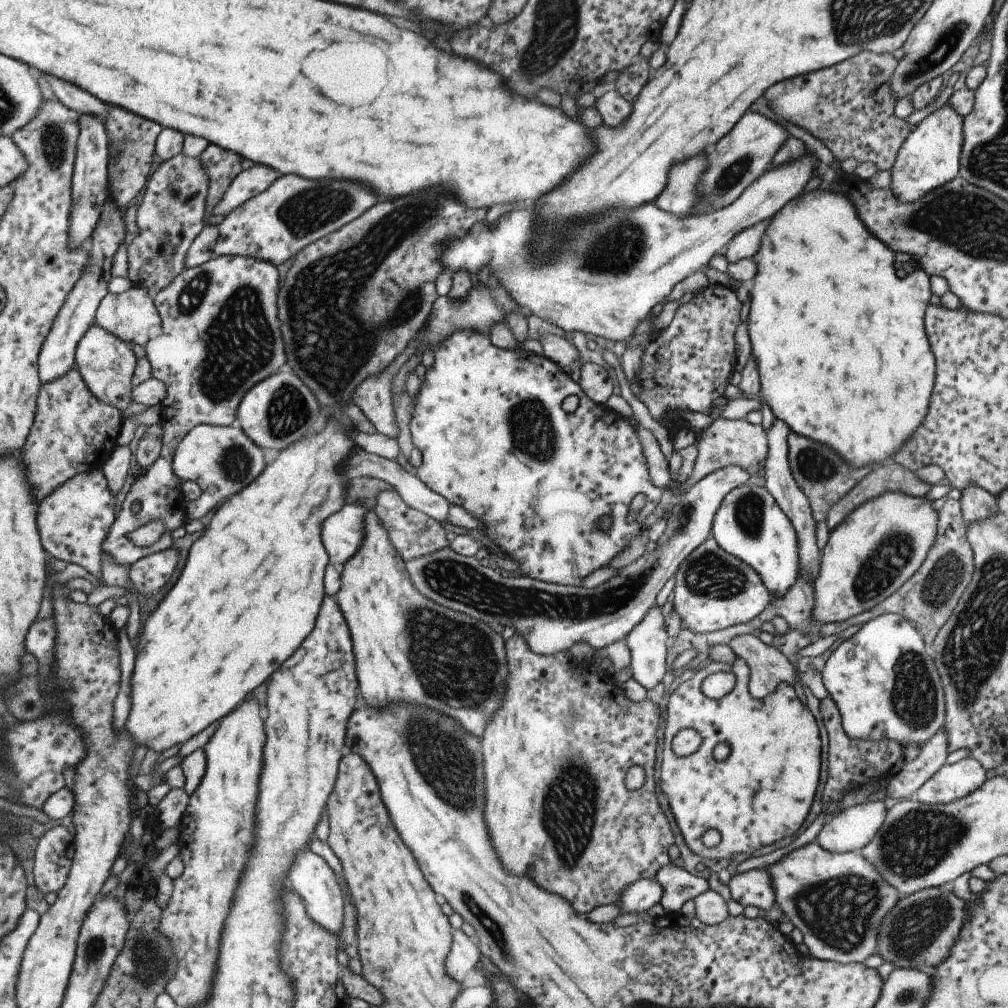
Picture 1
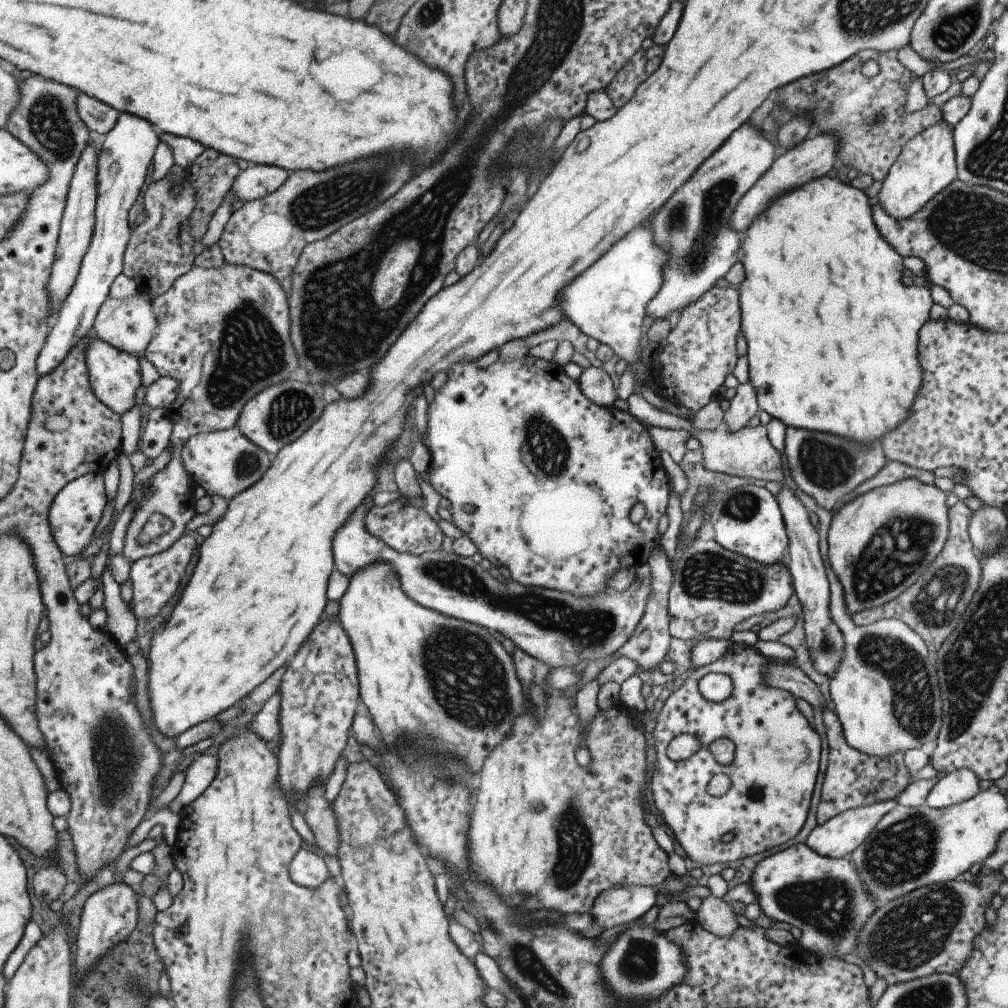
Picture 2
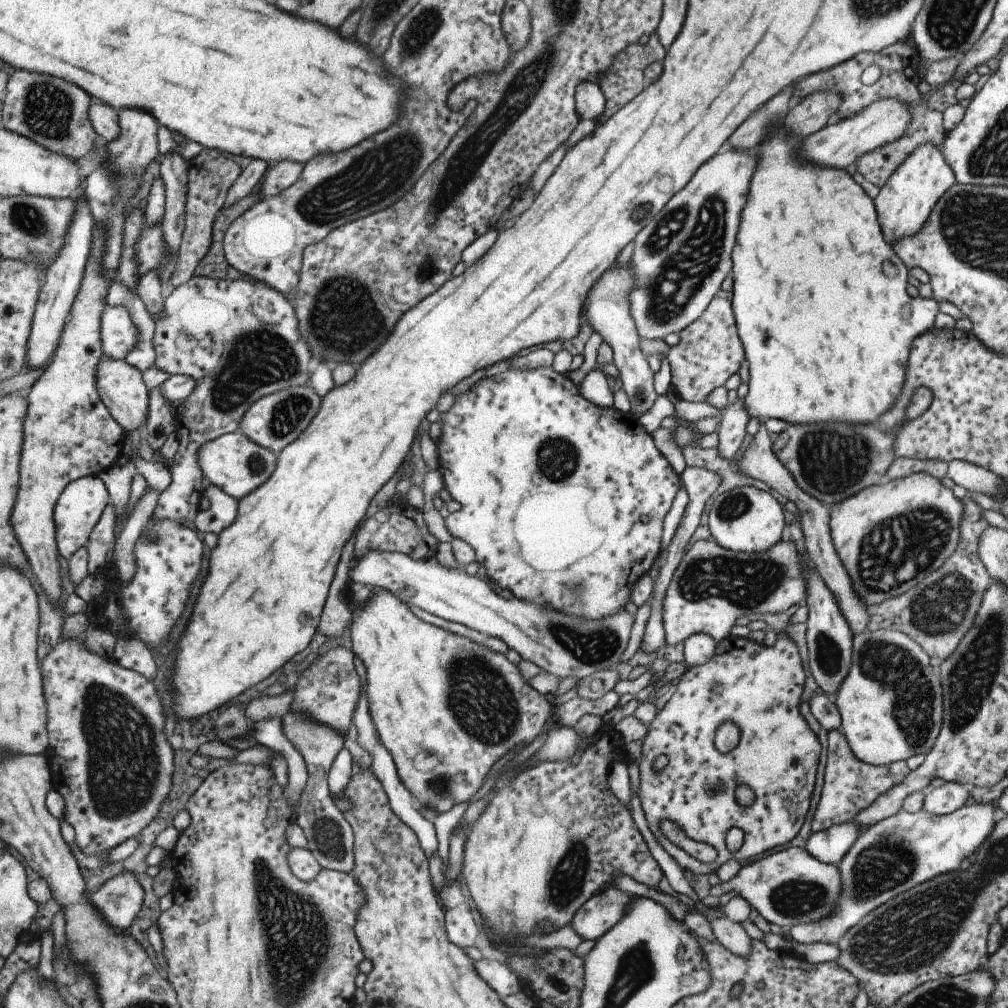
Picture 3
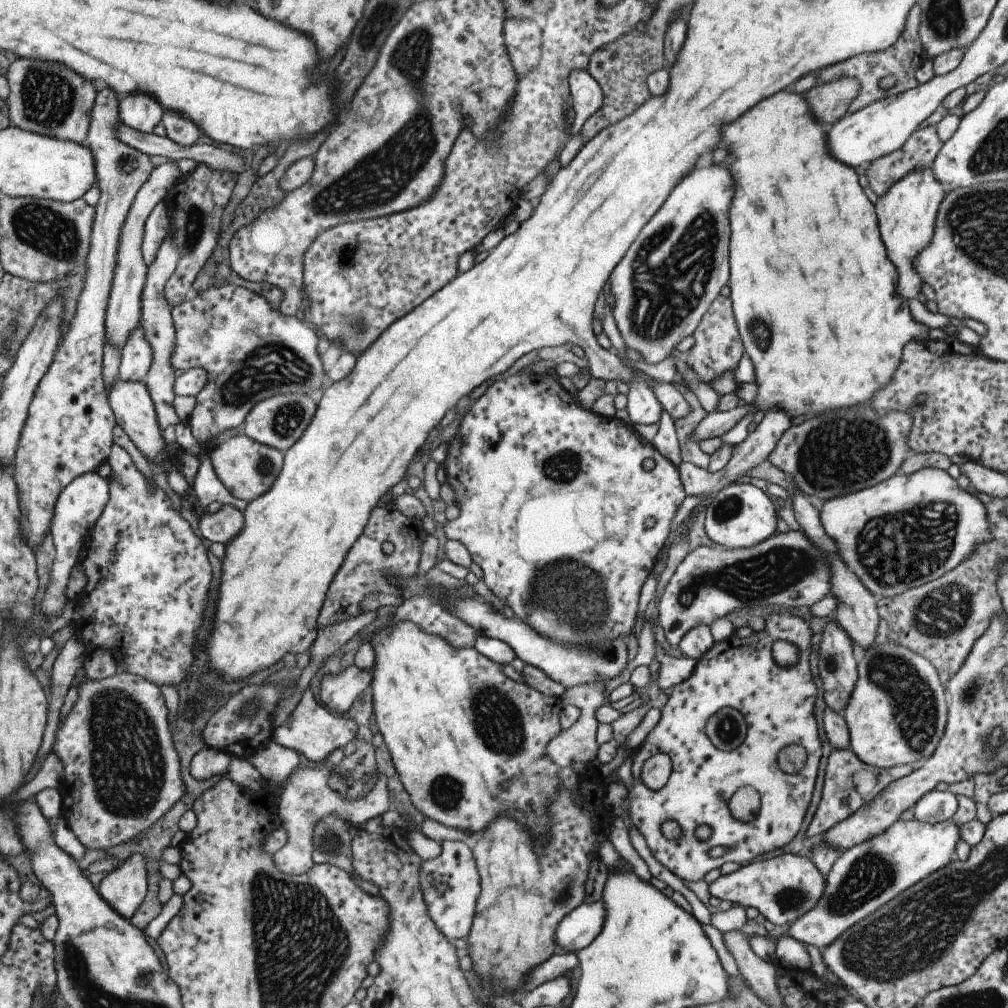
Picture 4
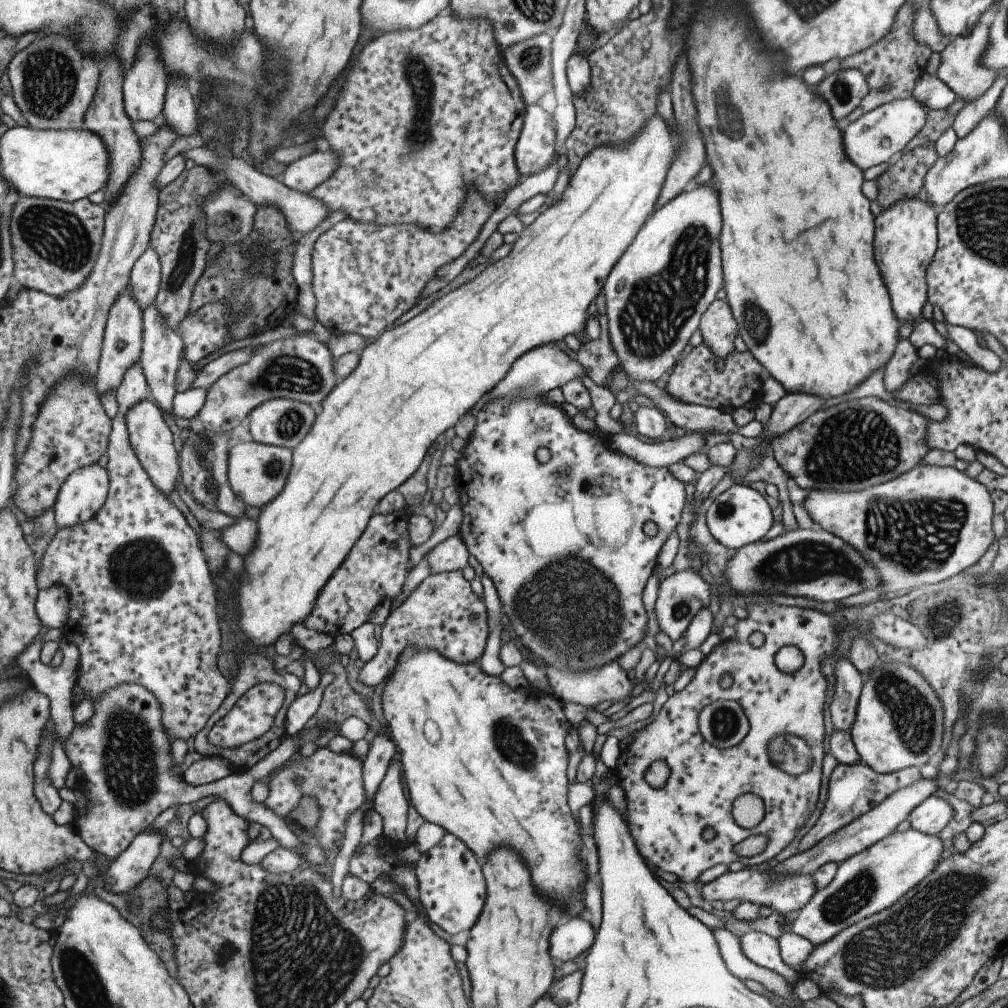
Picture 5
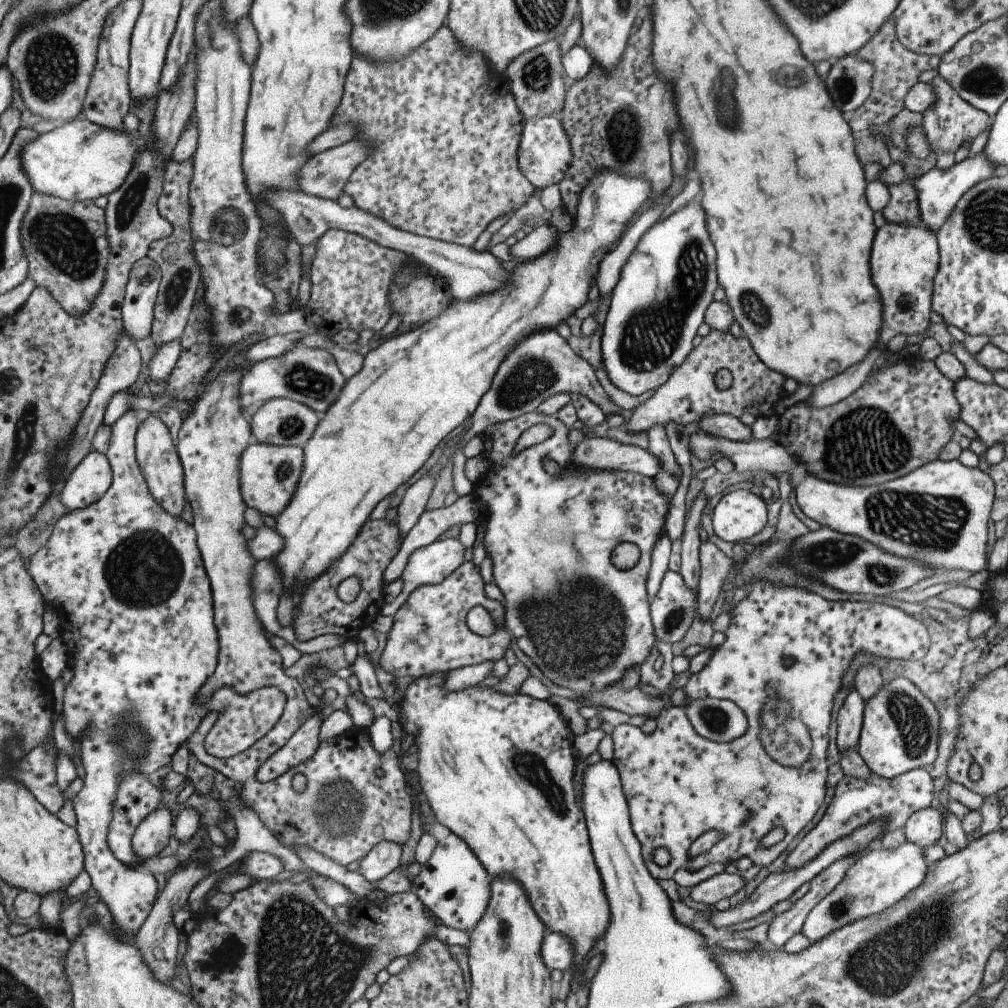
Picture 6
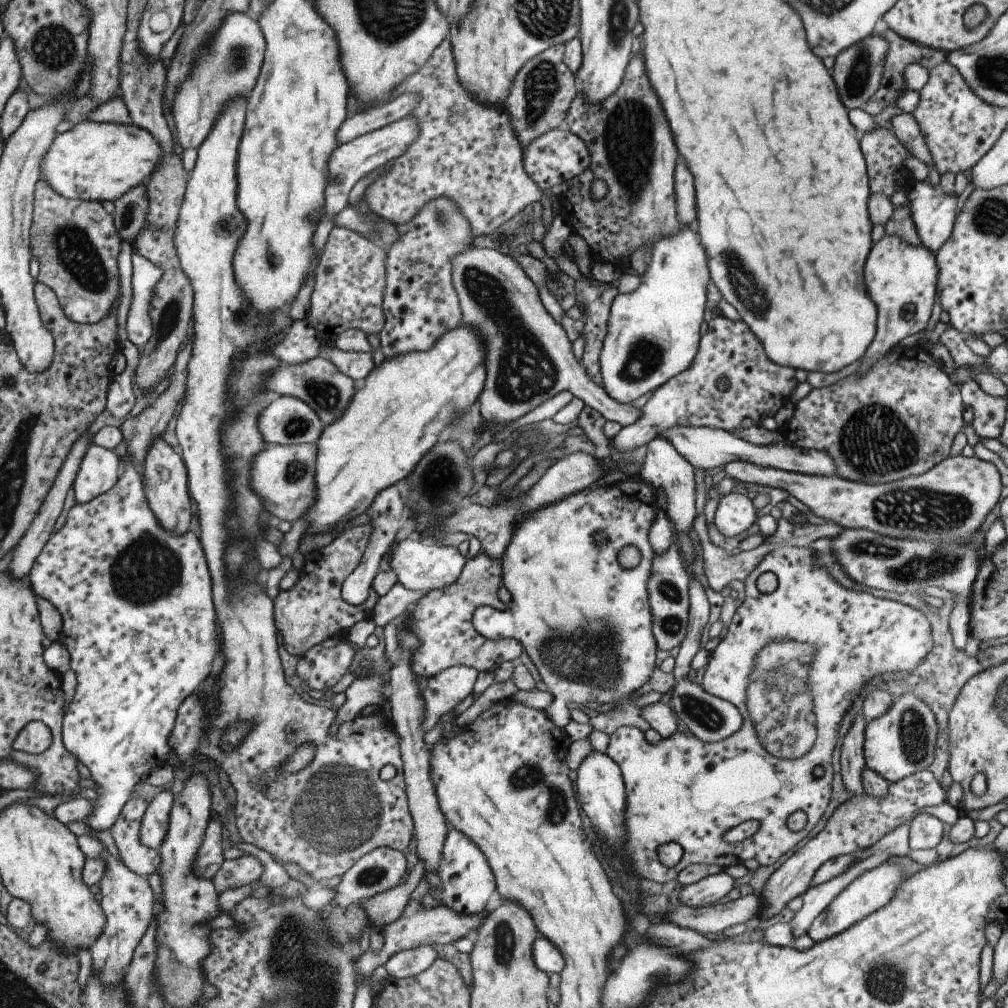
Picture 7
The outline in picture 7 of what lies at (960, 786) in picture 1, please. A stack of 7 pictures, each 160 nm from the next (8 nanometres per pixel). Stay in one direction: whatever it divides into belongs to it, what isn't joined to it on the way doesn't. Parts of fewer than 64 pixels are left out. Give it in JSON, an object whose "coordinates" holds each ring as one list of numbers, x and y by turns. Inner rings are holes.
{"coordinates":[[918,814,909,824,908,848,910,850,934,848,942,836,943,822,929,814]]}

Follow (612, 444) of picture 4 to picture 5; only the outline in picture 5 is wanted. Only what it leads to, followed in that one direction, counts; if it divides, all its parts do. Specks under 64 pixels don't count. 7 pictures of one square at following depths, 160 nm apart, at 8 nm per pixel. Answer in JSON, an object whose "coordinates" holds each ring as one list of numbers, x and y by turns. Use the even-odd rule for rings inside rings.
{"coordinates":[[539,396,532,399,519,399,515,402,491,399,475,414,473,435,463,447,463,454,459,454,453,464,457,471,453,485,458,492,458,503,462,509,462,520,457,534,465,543,468,554,477,560,482,572,491,579,502,610,509,619,516,637,522,642,522,646,545,665,555,667,559,671,580,673,616,661,621,654,633,646,642,646,641,639,647,632,648,621,646,610,642,605,642,592,652,569,657,566,656,558,660,548,679,522,679,514,685,502,685,491,683,483,671,476,668,467,646,467,620,455,609,448,609,442,601,434,576,430,561,406,542,404,542,398],[541,447,547,448,550,452,550,458,544,464,540,464,535,459,535,450],[647,520,654,522,657,527,656,535,651,538,641,530,641,526]]}

